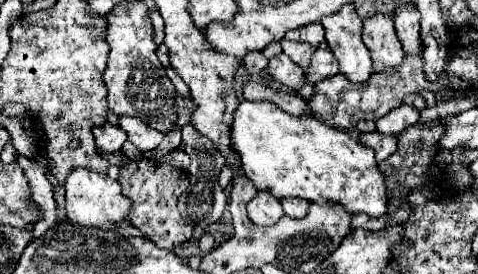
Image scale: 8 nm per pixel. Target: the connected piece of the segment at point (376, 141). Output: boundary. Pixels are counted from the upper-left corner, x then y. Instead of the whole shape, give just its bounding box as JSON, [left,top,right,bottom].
[359,131,397,163]

